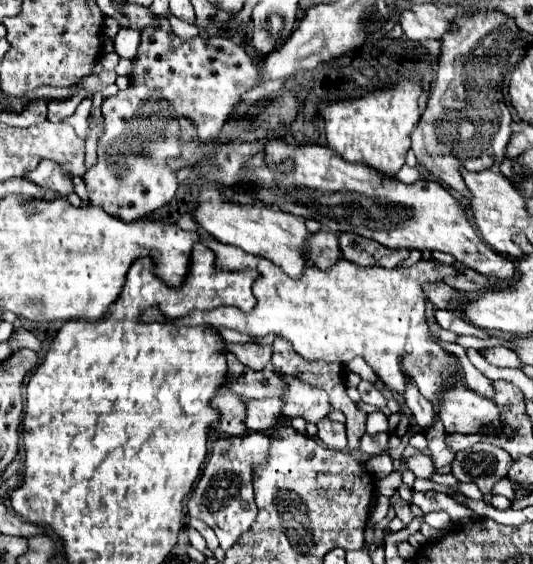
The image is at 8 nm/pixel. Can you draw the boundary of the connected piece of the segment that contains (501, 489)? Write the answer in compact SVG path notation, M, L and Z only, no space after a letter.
M505 476L500 479L492 489L493 495L504 495L511 500L516 500L515 493L513 491L513 481Z

